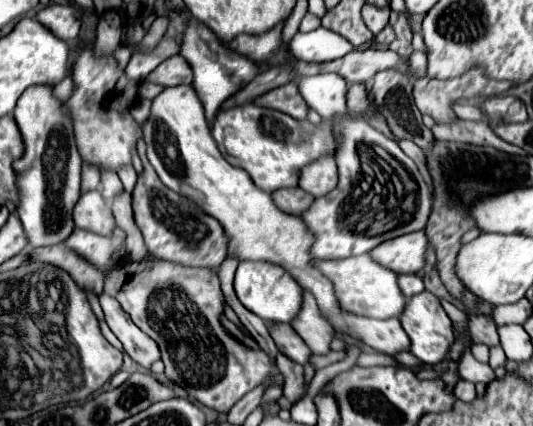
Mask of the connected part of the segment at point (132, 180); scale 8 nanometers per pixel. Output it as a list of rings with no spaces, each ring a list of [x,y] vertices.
[[[124,166],[124,170],[120,170],[118,176],[120,176],[124,188],[126,188],[128,192],[132,192],[132,190],[134,190],[134,184],[136,184],[136,172],[134,172],[134,168],[132,168],[132,166]]]

